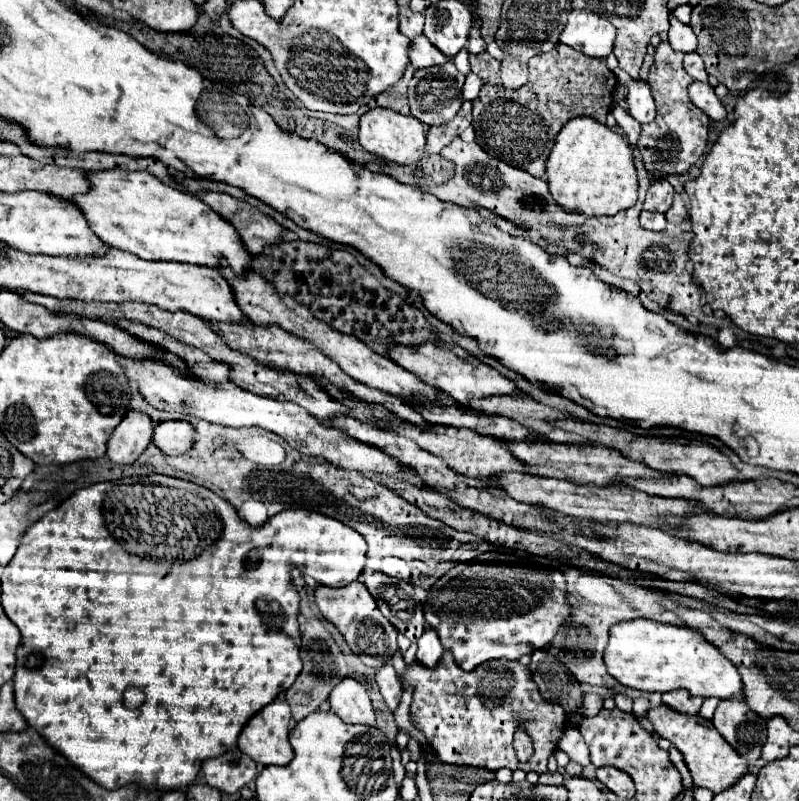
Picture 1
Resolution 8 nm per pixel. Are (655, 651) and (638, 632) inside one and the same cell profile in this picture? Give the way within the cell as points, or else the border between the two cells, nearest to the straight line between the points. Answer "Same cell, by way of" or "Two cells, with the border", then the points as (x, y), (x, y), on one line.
Same cell, by way of (646, 642)

